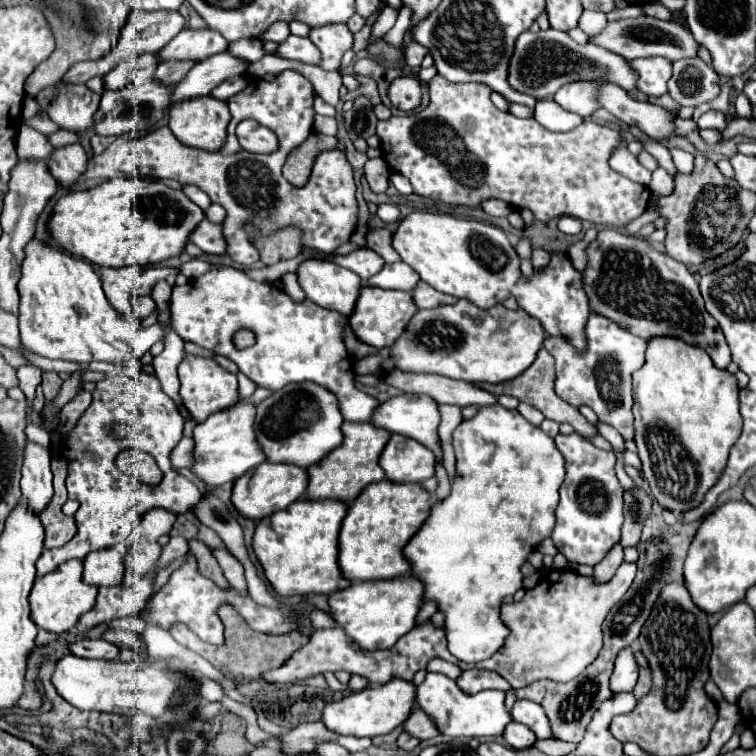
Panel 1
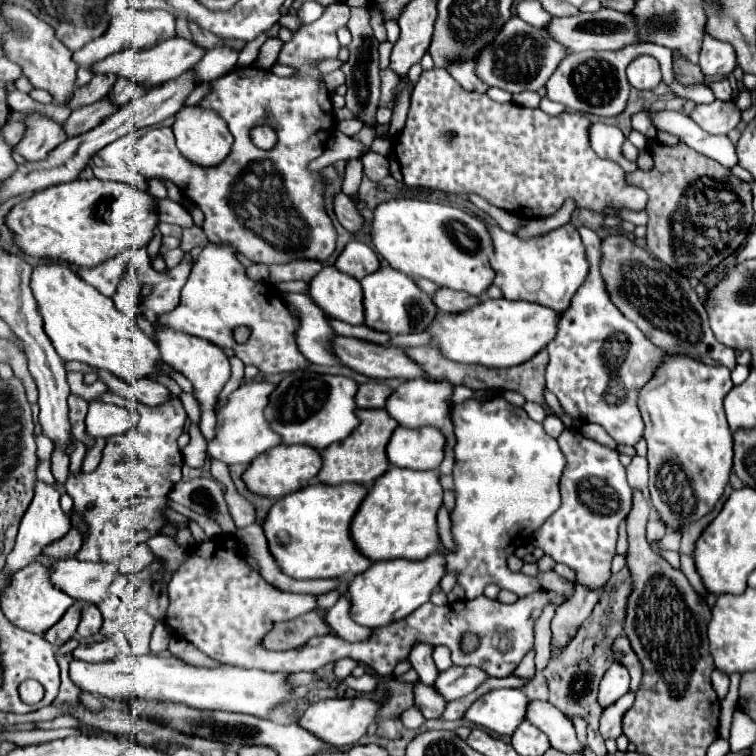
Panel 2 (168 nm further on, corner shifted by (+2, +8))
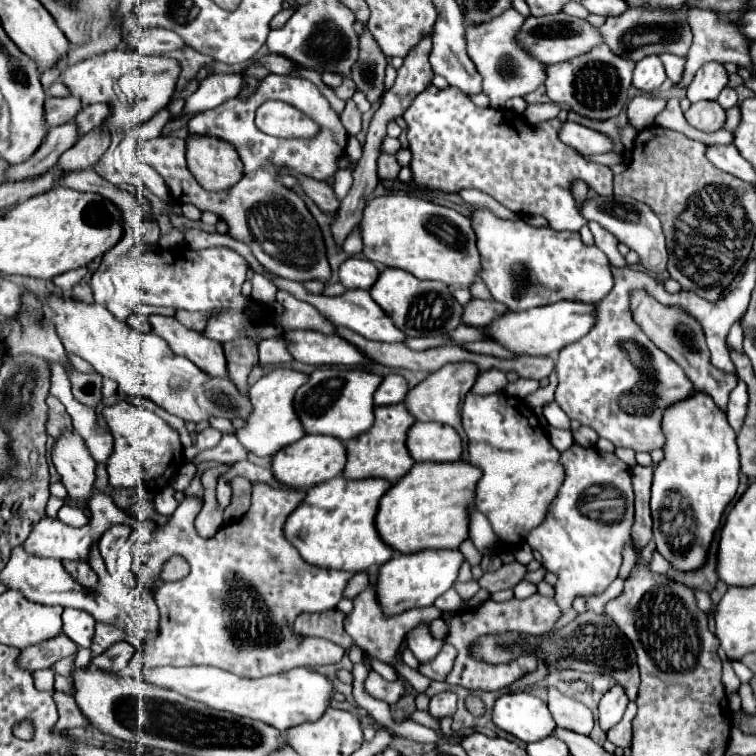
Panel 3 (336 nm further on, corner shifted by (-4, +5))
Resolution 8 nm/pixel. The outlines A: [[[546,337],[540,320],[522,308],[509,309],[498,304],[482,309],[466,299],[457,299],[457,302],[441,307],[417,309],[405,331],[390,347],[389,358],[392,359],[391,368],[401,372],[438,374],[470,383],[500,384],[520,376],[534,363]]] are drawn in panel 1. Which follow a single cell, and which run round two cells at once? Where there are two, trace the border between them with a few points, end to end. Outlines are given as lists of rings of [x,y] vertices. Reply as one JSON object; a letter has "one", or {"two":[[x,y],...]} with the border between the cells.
{"A":"one"}

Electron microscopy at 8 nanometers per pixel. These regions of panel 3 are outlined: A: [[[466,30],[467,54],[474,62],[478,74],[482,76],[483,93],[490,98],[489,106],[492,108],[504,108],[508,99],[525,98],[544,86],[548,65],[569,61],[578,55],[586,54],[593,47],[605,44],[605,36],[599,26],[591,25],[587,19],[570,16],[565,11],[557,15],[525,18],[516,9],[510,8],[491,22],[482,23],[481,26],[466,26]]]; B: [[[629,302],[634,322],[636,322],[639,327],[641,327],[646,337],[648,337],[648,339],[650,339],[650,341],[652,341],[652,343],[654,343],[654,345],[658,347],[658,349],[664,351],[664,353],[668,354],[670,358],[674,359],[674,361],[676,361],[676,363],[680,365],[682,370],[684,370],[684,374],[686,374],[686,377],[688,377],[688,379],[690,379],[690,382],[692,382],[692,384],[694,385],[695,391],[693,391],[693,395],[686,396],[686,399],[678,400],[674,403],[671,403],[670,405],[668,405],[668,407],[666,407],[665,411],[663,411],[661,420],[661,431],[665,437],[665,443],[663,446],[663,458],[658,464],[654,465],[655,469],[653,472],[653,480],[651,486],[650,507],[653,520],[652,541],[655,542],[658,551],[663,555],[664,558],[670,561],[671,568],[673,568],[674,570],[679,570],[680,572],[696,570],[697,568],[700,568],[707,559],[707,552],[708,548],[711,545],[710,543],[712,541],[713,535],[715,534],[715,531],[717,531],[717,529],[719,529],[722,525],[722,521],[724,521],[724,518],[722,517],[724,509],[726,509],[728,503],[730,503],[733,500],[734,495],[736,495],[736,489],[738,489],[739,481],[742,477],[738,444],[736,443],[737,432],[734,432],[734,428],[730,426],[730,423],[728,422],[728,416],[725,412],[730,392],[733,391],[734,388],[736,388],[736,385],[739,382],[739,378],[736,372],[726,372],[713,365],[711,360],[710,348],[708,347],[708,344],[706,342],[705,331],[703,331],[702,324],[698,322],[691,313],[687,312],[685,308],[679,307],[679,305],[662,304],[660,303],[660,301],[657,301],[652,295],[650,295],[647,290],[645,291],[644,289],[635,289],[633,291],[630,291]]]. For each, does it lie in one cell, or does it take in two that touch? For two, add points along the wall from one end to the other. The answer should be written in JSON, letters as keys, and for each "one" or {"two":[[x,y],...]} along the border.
{"A":{"two":[[525,18],[516,35],[516,39],[547,65]]},"B":{"two":[[695,390],[706,392],[724,410]]}}

